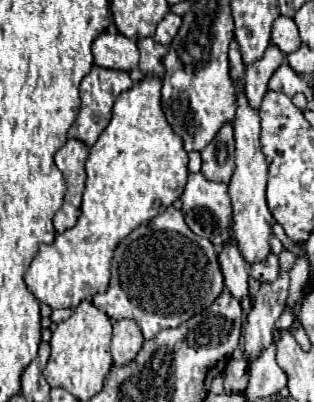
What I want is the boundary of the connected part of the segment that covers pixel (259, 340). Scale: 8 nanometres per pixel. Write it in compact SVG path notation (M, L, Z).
M281 271L277 281L263 283L257 301L247 315L245 327L245 357L255 359L265 347L273 343L273 323L285 309L289 291L289 273Z

